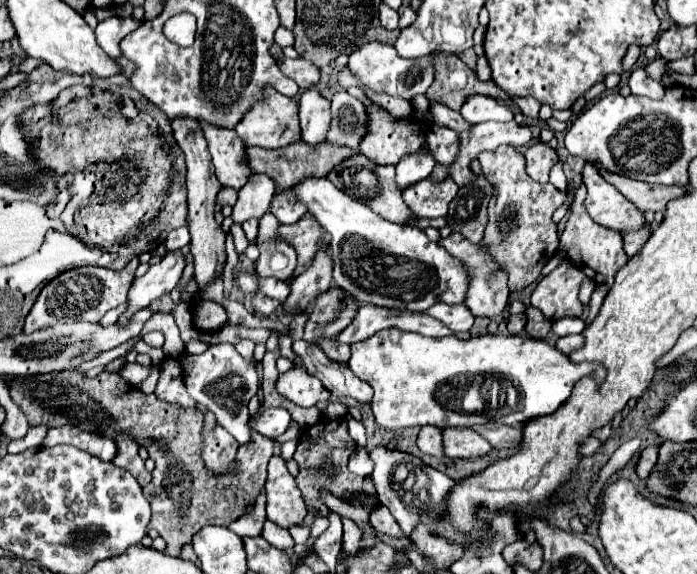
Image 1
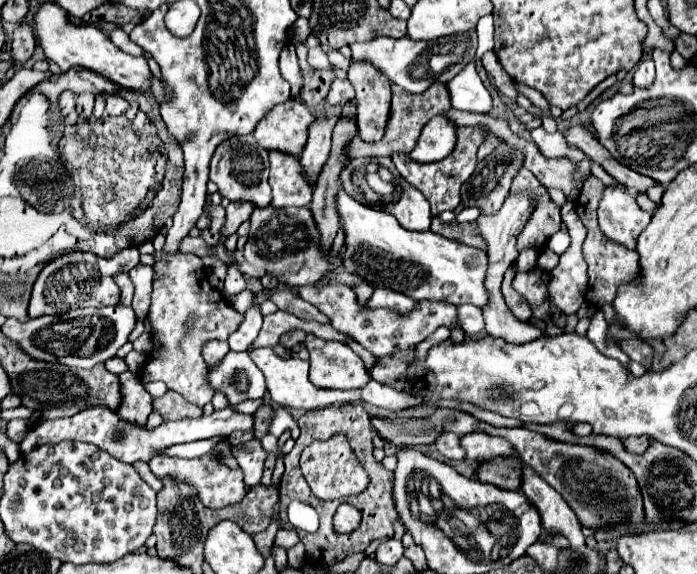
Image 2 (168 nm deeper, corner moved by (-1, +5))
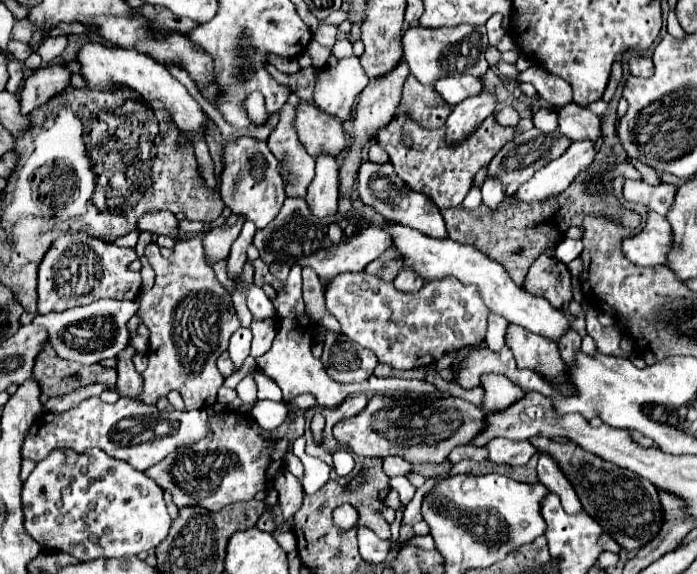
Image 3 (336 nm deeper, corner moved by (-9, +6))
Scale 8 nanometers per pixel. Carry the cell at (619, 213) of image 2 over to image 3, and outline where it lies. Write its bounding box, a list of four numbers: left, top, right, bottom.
[623,212,671,266]

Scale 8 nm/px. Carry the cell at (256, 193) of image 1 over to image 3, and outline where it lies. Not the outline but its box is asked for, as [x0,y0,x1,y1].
[203,214,245,264]

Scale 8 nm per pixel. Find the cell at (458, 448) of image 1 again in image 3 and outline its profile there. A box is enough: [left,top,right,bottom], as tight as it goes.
[487,438,537,466]

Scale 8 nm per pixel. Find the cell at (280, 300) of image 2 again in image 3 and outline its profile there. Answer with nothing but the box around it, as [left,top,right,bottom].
[251,258,281,288]

